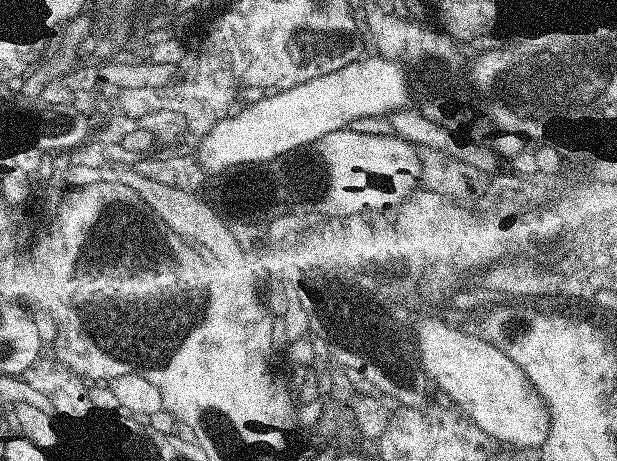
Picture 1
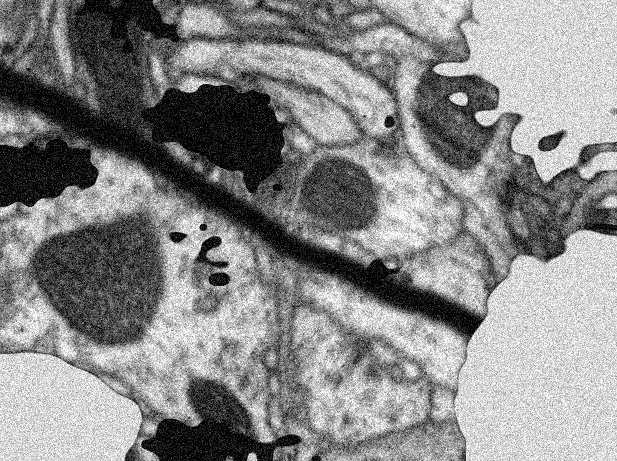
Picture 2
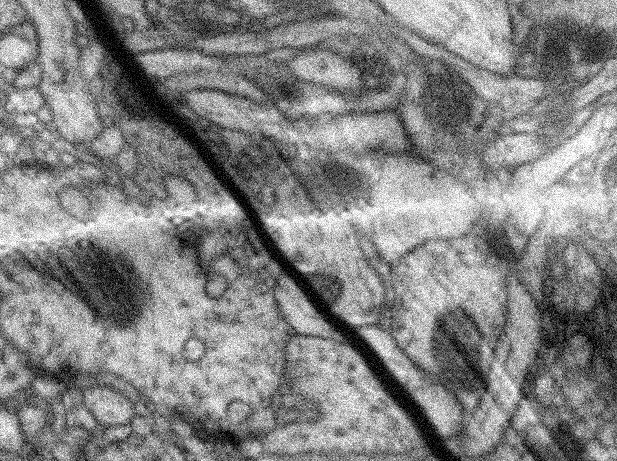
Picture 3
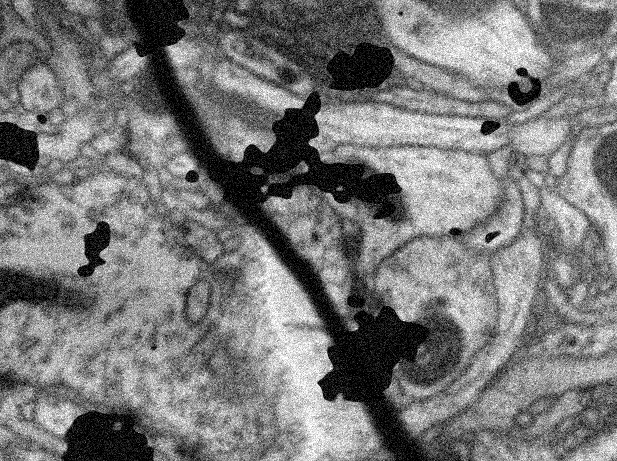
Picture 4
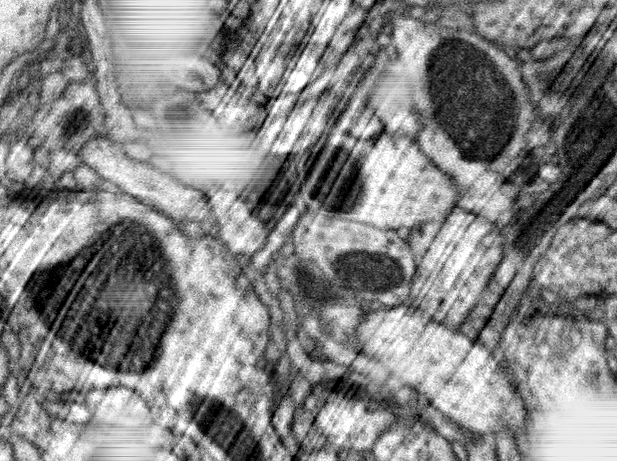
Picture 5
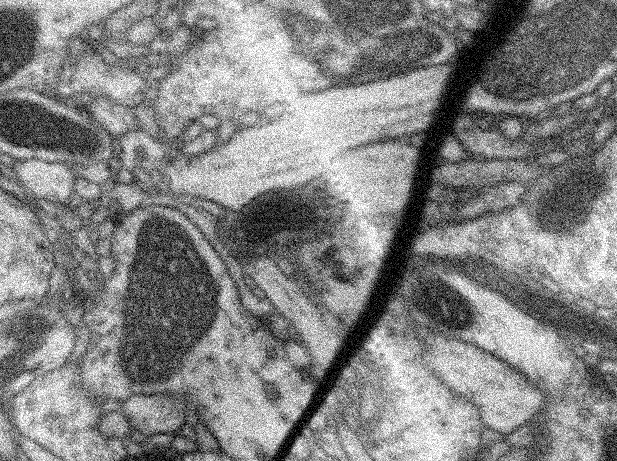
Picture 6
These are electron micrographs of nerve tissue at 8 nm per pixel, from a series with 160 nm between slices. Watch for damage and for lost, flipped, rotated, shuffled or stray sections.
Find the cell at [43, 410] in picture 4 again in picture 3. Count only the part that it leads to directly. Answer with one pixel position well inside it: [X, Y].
[109, 407]

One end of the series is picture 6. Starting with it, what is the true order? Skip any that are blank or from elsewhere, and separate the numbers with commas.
6, 1, 5, 2, 3, 4

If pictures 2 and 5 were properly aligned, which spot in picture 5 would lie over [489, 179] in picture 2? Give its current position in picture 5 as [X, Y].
[512, 161]

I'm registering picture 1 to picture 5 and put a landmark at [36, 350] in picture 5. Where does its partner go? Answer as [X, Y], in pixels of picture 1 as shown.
[53, 346]

